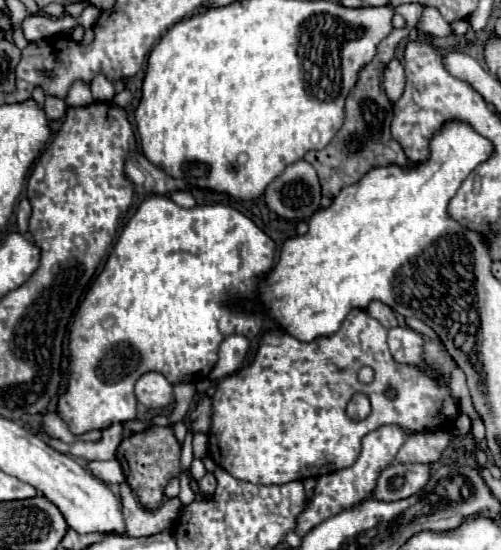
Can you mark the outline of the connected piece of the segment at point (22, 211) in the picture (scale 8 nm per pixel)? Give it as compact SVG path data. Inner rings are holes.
M26 197L20 199L20 203L17 205L16 215L20 233L26 233L28 231L28 217L30 217L30 203L28 203Z

